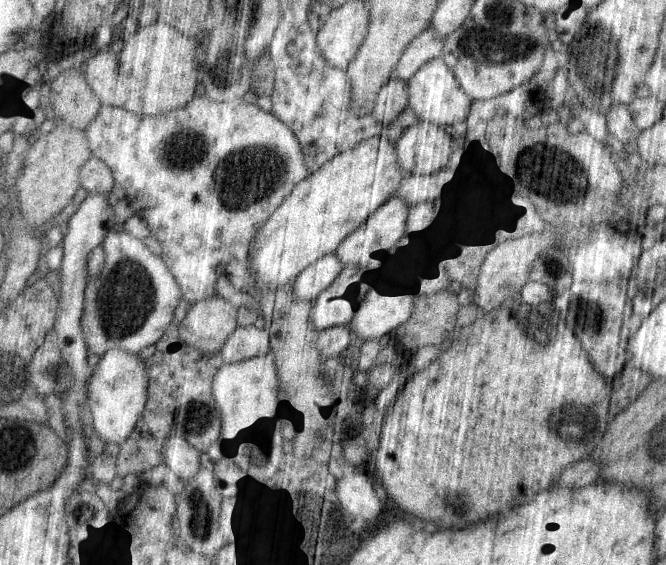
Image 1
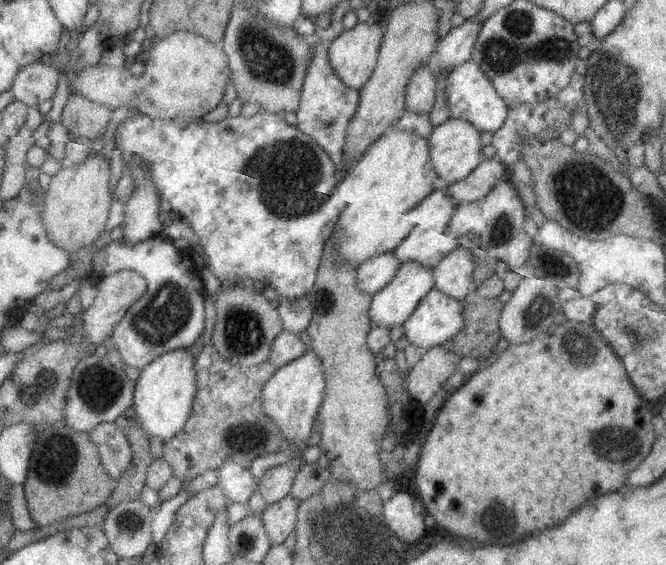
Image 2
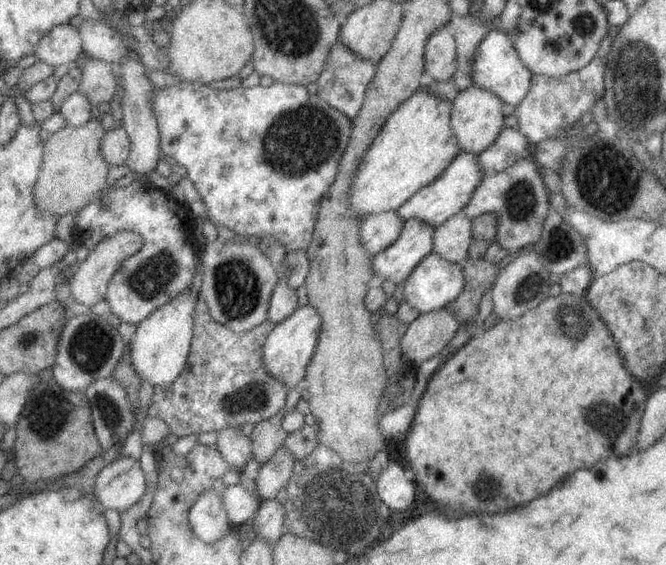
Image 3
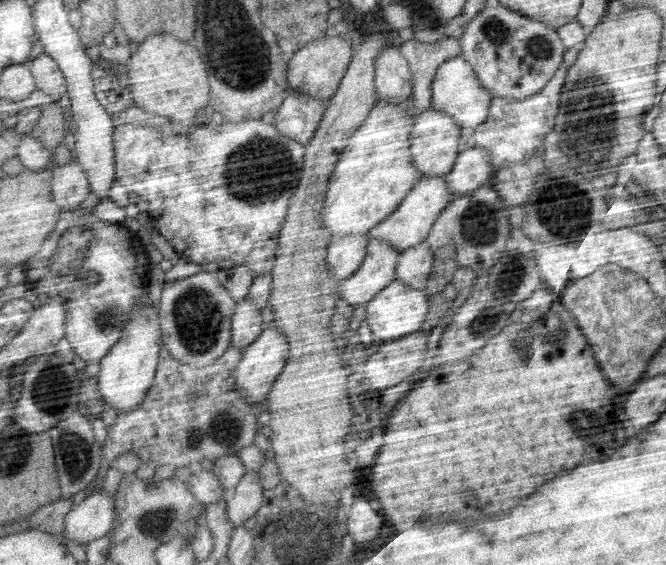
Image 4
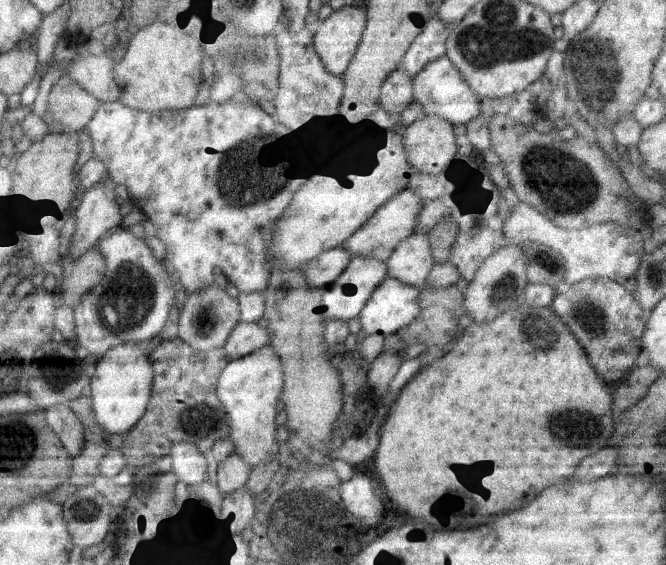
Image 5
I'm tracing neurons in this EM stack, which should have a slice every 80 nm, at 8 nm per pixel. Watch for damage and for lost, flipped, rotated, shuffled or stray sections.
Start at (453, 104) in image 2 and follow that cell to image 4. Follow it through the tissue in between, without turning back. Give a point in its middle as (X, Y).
(455, 91)

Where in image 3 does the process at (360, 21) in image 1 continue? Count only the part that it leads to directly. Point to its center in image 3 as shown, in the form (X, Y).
(369, 30)

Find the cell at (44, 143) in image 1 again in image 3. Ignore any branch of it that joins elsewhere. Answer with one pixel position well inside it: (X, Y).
(73, 174)

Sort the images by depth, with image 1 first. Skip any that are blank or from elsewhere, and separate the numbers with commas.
1, 5, 2, 3, 4

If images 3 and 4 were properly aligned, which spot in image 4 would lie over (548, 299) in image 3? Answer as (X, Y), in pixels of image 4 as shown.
(507, 326)

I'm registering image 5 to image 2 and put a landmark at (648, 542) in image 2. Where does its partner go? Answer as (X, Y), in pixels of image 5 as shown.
(608, 528)

